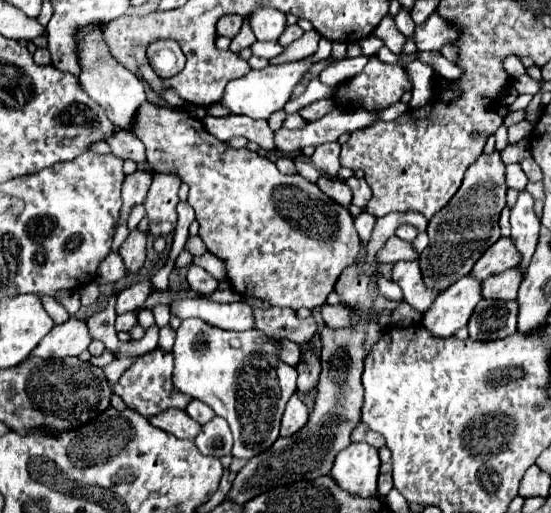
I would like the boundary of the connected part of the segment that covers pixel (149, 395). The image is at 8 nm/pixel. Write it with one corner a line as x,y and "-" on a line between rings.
155,348
143,356
139,356
135,360
135,364
131,364
119,378
119,382
113,386
113,390
121,396
121,400
135,408
139,414
143,416
157,416
159,412
165,412
169,408
177,408
177,410
185,410
187,404
193,398
185,398
185,394
181,394
181,390
177,390
173,386
173,352
165,352
161,348

